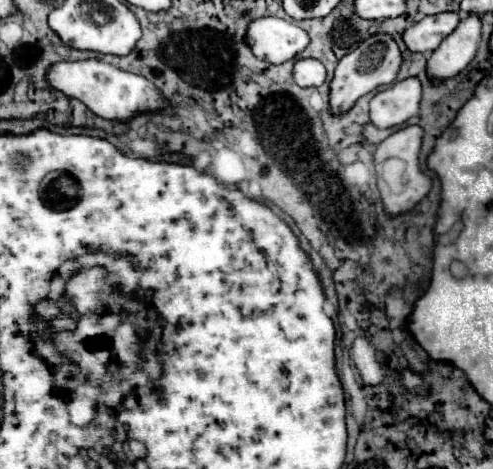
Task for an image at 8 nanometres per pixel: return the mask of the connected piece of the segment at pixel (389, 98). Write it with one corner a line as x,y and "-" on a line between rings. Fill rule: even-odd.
407,78
381,90
371,100
371,122
377,128
391,128
405,124
417,116
421,104
421,82

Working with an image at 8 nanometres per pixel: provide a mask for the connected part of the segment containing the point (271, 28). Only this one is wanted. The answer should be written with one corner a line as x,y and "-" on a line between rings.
259,18
249,24
247,42
257,58
283,64
309,46
309,34
281,18

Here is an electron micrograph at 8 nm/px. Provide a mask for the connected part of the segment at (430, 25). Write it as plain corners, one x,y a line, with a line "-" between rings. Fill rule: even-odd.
457,12
425,16
423,20
409,26
409,30
405,30
403,40
409,46
409,50
429,54
429,52
437,50
437,46
457,28
457,24
459,24

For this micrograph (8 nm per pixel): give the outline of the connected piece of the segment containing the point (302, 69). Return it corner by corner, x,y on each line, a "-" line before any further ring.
303,58
303,60
297,60
295,70
293,70
293,78
299,86
305,86
305,88
321,86
327,80
327,72
319,60

